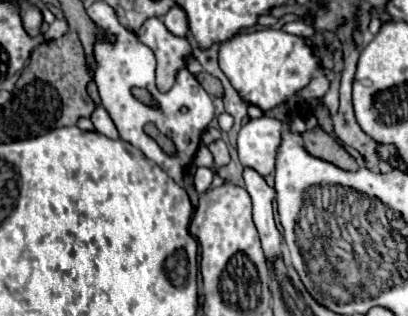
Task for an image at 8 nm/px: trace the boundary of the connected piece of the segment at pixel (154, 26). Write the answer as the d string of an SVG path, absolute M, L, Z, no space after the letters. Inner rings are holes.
M146 19L138 29L138 39L156 55L156 87L166 93L176 81L176 73L186 67L186 57L192 57L192 45L186 37L172 35L162 19Z

